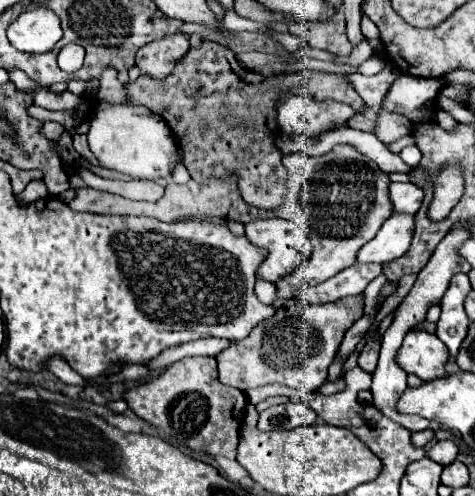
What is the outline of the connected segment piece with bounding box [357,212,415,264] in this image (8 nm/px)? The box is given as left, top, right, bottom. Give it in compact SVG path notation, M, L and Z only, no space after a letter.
M395 212L357 254L357 262L377 262L387 264L407 252L413 238L415 216Z

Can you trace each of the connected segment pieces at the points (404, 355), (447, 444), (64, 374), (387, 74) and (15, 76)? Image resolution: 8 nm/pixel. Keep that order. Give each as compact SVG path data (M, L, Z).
M411 330L399 348L397 360L407 374L417 374L421 380L429 382L447 376L445 366L449 362L449 352L435 334Z
M439 440L439 442L427 452L427 456L429 456L431 460L435 460L437 464L441 464L441 466L451 464L451 462L457 458L457 454L459 454L459 448L457 448L457 444L451 442L451 440Z
M53 358L51 360L51 364L49 364L49 368L47 370L51 370L59 380L63 380L65 384L75 384L75 386L89 386L89 380L85 380L83 376L79 376L65 360L61 360L61 358Z
M385 66L383 72L375 76L363 76L363 74L349 74L347 80L355 86L359 96L365 100L369 108L373 108L375 114L383 110L383 98L387 96L391 84L399 78L401 74L393 66Z
M9 70L9 76L11 76L11 82L19 88L19 90L25 90L25 92L29 92L29 94L33 94L33 92L37 92L37 88L41 86L41 84L35 84L31 78L27 78L23 72L19 72L19 70Z

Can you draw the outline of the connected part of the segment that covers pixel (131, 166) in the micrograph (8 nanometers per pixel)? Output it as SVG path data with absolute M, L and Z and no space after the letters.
M99 104L89 120L89 150L97 158L97 162L109 170L123 172L133 180L155 180L155 178L171 178L173 168L181 162L183 150L179 148L179 140L165 120L160 121L155 115L149 115L147 106L129 106L129 104Z

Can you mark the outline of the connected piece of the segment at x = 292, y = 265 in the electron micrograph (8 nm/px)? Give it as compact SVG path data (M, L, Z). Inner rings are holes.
M281 218L255 220L255 222L249 222L245 226L245 234L247 234L247 240L251 244L257 244L257 248L267 252L265 260L257 268L259 280L267 280L271 284L277 284L283 276L291 274L297 266L301 266L311 256L311 244L309 244L305 232L293 222L287 222L287 220L281 220Z

